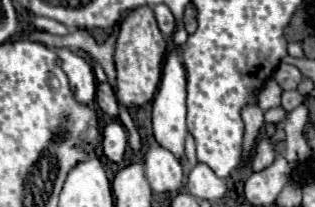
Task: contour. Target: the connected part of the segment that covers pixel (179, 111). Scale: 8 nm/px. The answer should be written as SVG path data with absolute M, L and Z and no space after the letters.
M173 45L165 57L161 83L159 83L159 89L153 97L153 137L161 147L171 151L177 159L183 159L183 155L185 155L185 137L187 137L187 125L185 125L187 89L185 87L187 87L187 71L185 71L185 65L179 57L179 49Z

